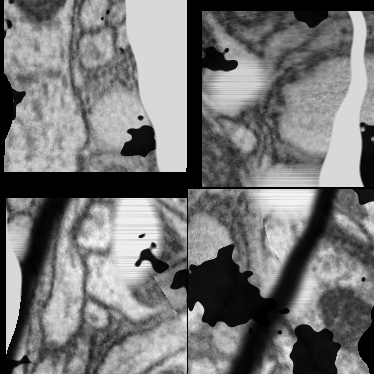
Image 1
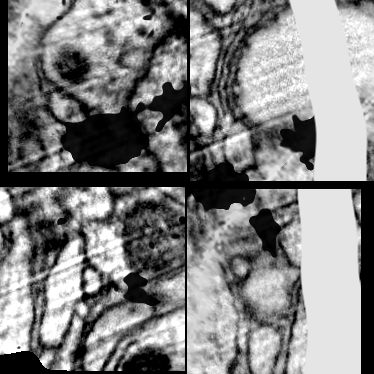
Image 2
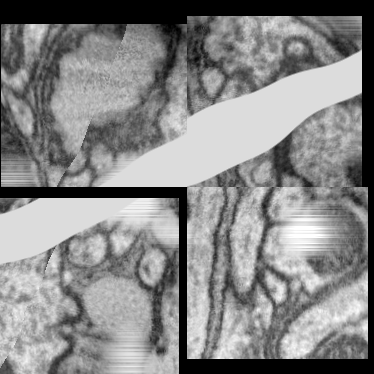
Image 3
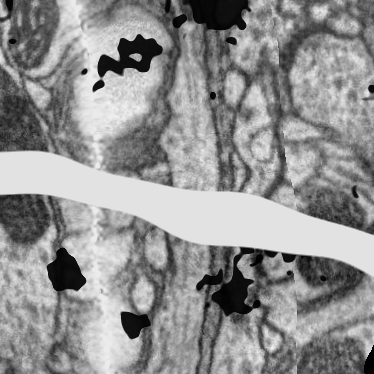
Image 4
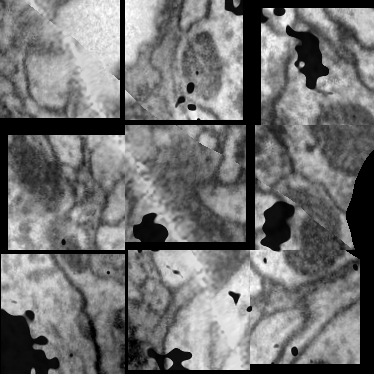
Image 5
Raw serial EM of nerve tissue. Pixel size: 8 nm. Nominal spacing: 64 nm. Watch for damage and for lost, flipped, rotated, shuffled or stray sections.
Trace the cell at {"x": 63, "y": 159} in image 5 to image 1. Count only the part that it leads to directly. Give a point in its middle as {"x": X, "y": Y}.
{"x": 244, "y": 138}

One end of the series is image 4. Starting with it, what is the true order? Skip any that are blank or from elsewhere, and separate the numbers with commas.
4, 3, 1, 2, 5

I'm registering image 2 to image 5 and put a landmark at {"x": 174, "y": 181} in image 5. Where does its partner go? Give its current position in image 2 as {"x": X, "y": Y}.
{"x": 12, "y": 162}

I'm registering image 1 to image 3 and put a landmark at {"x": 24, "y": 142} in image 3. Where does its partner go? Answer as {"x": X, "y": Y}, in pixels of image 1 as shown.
{"x": 239, "y": 150}

